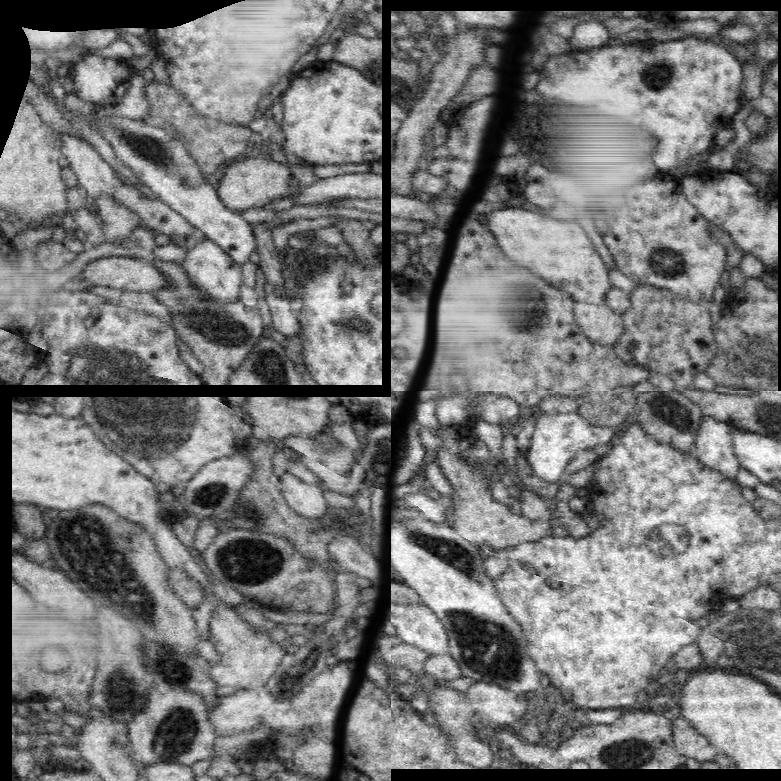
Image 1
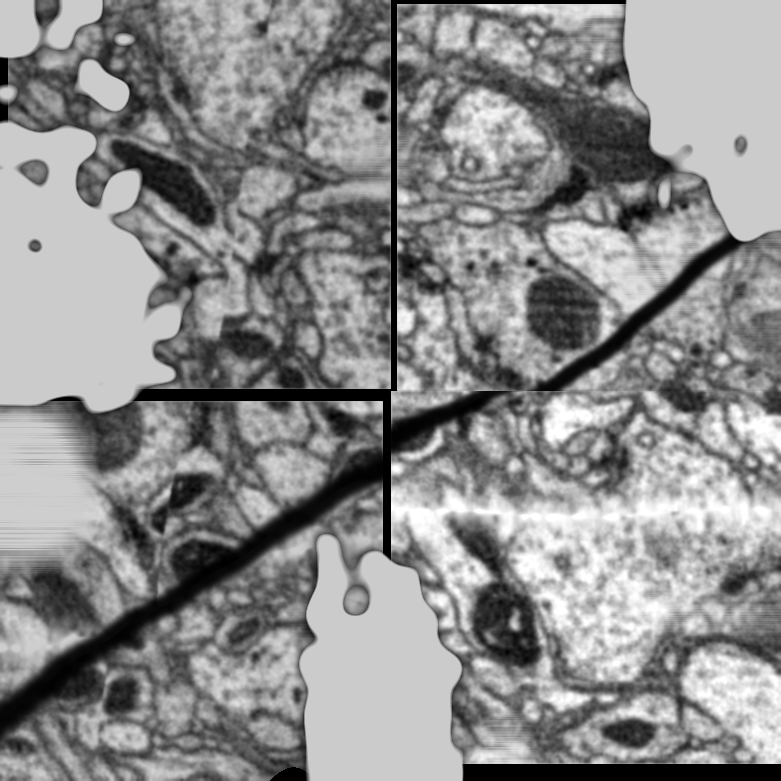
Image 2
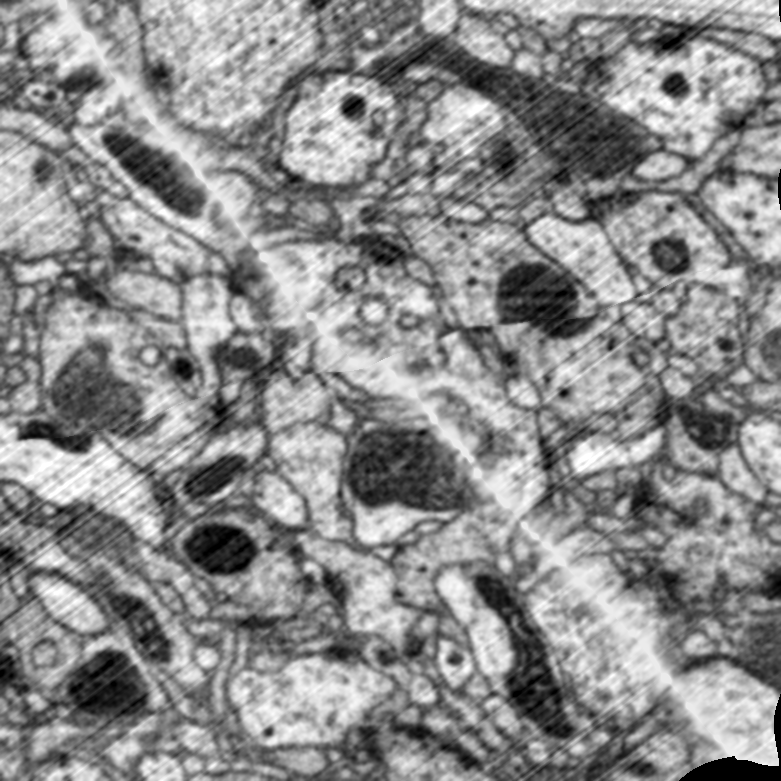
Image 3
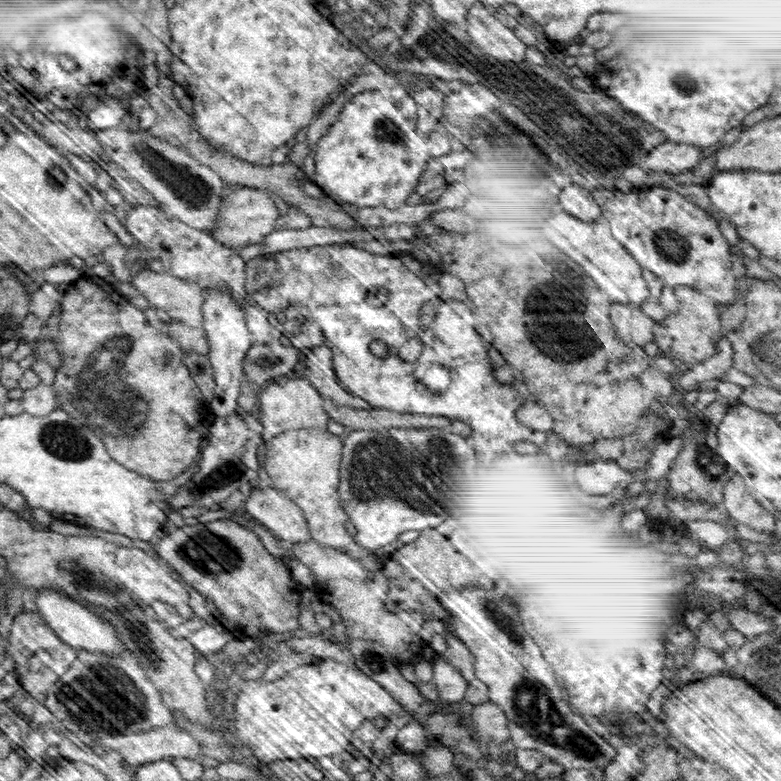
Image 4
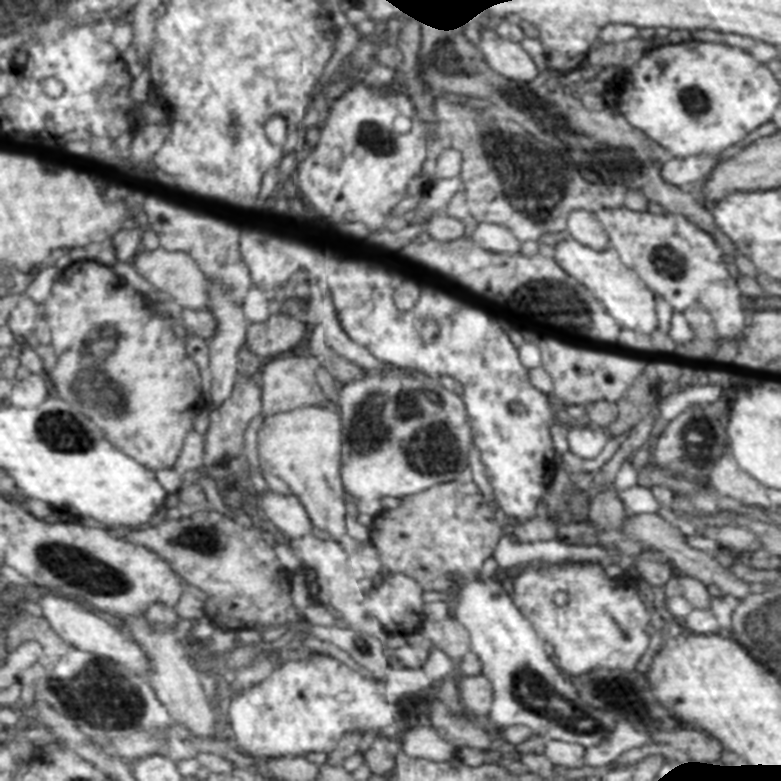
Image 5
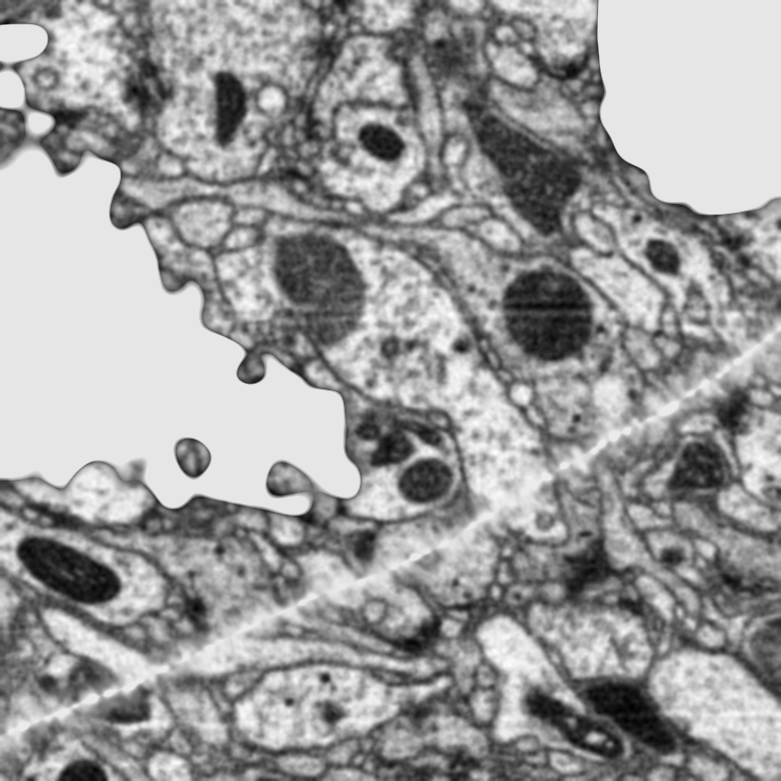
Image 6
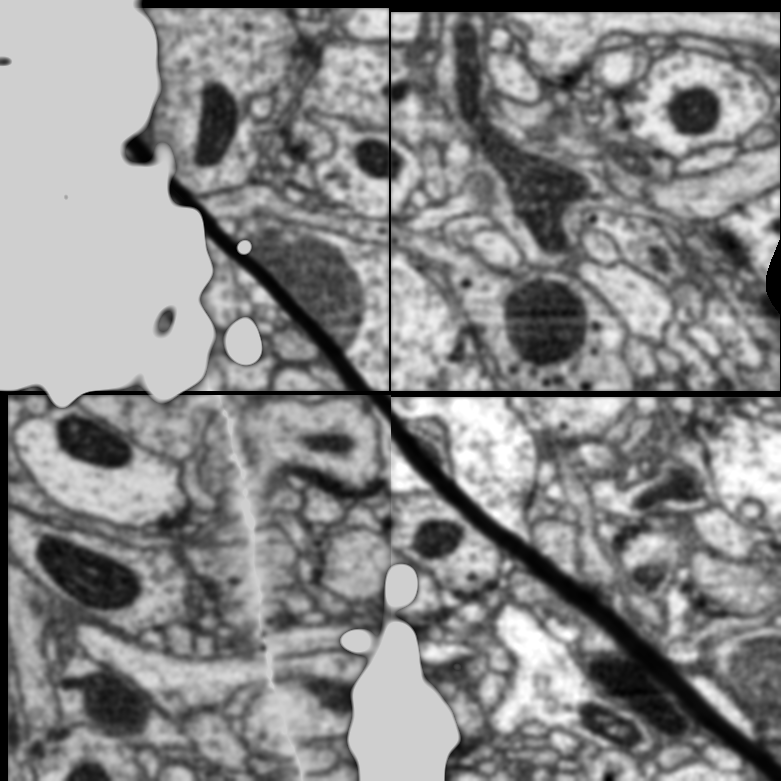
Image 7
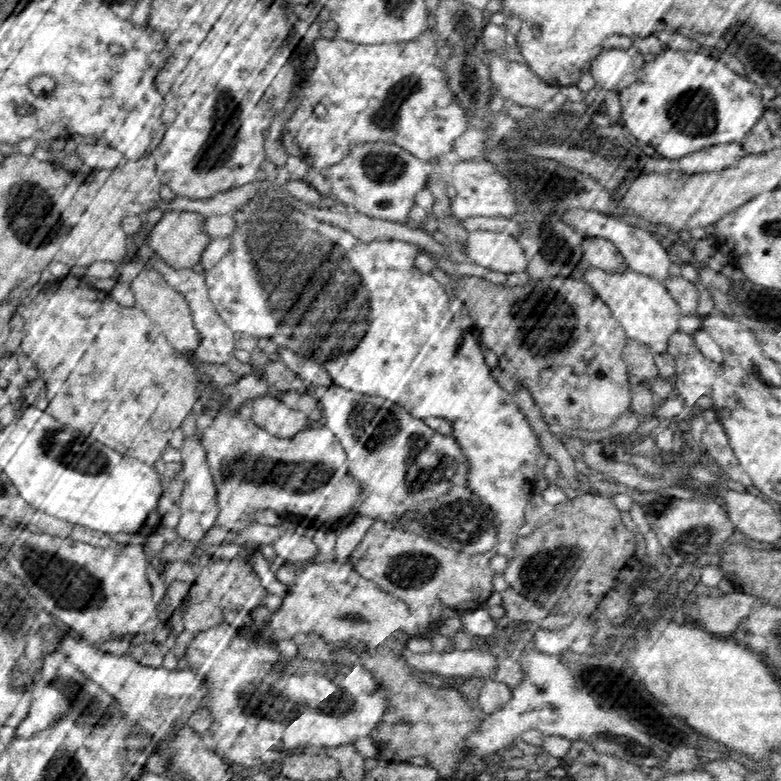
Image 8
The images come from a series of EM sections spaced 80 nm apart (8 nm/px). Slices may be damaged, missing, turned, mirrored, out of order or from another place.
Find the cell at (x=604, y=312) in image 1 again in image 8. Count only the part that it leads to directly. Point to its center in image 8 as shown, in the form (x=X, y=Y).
(x=639, y=359)

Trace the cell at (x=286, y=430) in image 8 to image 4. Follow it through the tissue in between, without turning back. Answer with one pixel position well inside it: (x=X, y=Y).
(x=295, y=404)

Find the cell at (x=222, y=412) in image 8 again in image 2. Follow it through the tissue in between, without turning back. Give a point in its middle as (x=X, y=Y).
(x=297, y=481)

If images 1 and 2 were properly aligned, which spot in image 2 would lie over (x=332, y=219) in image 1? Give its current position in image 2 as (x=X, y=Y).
(x=348, y=222)

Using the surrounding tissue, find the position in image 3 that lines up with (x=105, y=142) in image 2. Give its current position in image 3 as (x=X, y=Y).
(x=98, y=136)

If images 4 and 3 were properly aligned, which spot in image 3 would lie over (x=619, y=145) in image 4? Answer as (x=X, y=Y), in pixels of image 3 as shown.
(x=612, y=152)

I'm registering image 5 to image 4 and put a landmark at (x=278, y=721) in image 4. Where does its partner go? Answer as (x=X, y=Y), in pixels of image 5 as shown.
(x=270, y=713)

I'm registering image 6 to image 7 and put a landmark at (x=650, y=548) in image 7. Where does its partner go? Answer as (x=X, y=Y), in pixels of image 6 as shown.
(x=677, y=529)

